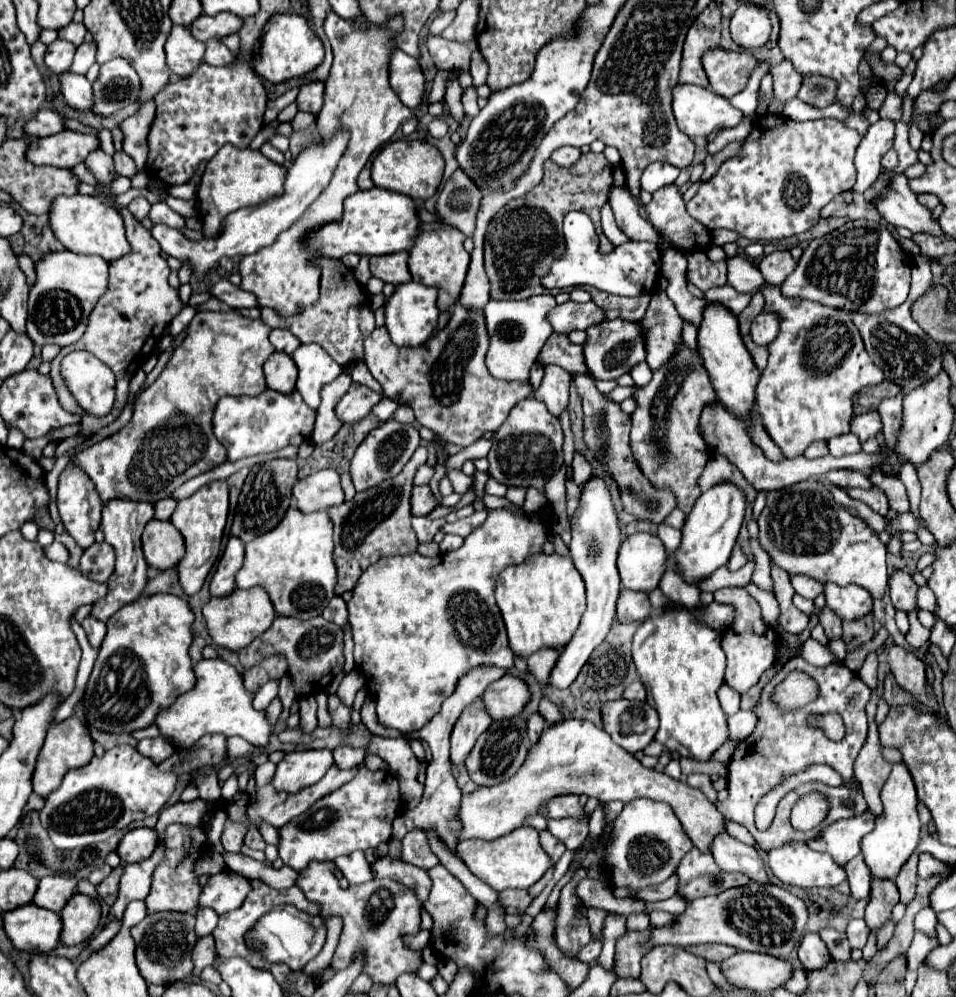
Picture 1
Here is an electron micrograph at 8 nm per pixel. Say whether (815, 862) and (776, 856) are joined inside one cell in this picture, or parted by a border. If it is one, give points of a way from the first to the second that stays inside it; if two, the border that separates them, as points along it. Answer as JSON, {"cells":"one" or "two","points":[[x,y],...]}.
{"cells":"one","points":[[795,856]]}

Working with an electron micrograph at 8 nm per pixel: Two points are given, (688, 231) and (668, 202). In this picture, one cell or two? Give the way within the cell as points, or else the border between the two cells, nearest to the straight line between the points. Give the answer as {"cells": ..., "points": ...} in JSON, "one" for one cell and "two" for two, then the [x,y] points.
{"cells":"one","points":[[679,215]]}

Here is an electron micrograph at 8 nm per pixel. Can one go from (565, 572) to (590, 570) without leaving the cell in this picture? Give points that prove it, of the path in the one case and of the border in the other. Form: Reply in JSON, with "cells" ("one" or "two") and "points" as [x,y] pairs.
{"cells":"two","points":[[579,626],[581,617],[586,609],[586,587],[581,574],[577,571],[573,560],[570,560],[569,556]]}

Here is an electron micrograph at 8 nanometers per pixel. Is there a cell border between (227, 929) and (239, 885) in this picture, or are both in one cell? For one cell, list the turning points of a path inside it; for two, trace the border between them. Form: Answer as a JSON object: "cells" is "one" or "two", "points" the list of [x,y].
{"cells":"two","points":[[220,916],[223,913],[228,913],[241,907],[252,889],[252,880]]}

